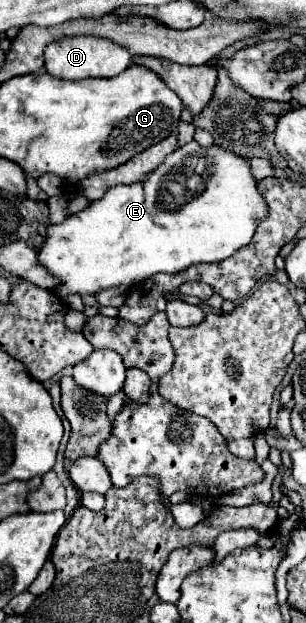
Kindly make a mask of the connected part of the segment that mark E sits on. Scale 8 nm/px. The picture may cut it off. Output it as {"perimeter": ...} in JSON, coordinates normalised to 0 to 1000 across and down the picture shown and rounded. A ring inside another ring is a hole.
{"perimeter":[[[627,225],[556,247],[556,254],[464,292],[438,299],[373,299],[373,305],[353,305],[320,324],[294,324],[268,340],[229,343],[183,363],[157,363],[157,382],[124,414],[137,427],[203,449],[183,472],[216,485],[229,472],[314,472],[333,462],[444,456],[523,437],[582,440],[627,424],[725,421],[824,385],[837,363],[869,343],[876,331],[856,311],[843,311],[843,292],[830,289],[810,257],[712,231],[667,238]]]}

